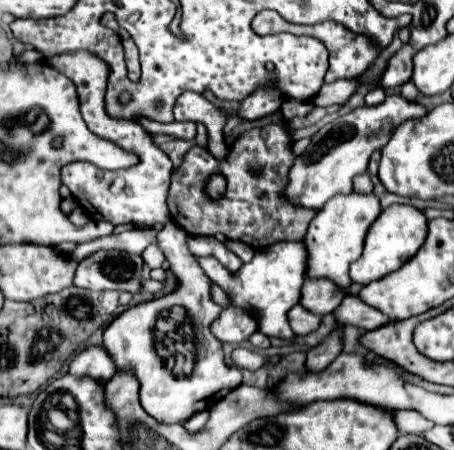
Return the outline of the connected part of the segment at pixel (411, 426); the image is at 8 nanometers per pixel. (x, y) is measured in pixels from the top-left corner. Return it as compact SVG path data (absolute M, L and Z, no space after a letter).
M398 410L396 412L396 424L400 432L410 432L410 434L422 434L426 428L432 428L434 422L424 418L416 410Z

